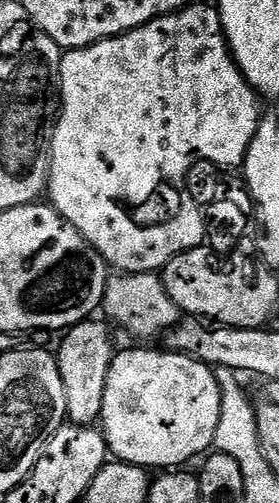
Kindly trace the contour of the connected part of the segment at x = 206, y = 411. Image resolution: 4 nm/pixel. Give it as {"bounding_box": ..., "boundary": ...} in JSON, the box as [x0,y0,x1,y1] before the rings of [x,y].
{"bounding_box":[100,346,221,469],"boundary":[[[137,346],[141,347],[134,351],[118,350],[114,354],[107,373],[107,389],[103,393],[100,430],[105,433],[110,452],[120,462],[146,469],[177,469],[189,465],[185,463],[191,462],[196,455],[204,456],[214,446],[221,412],[221,383],[213,376],[216,375],[214,368],[189,355],[178,355],[164,349],[148,351],[145,348],[148,346]]]}

